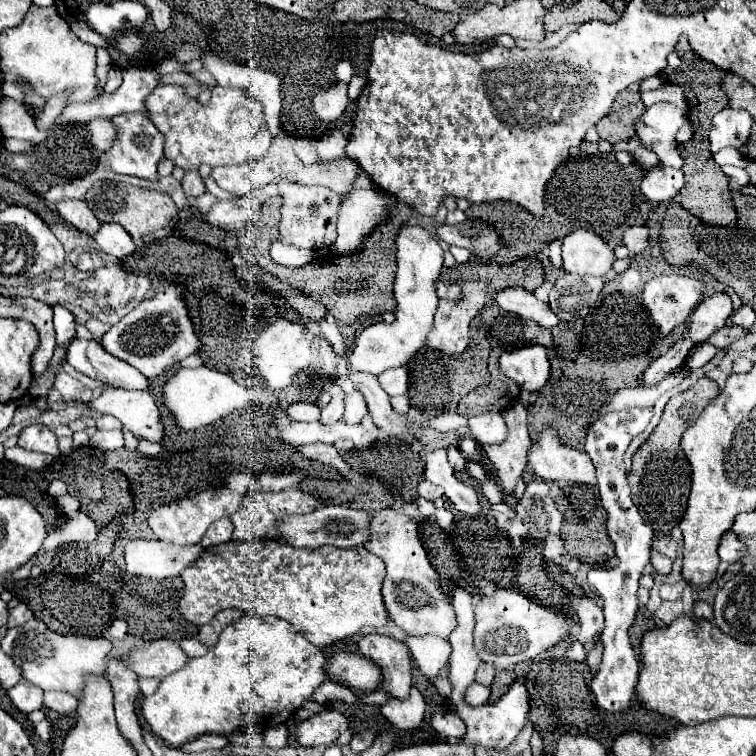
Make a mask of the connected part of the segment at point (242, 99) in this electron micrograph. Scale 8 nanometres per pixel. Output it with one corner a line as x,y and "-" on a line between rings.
216,84
212,88
212,100
200,104
196,98
184,94
184,86
156,86
152,96
146,98
146,114
152,118
160,134
164,134
164,158
186,172
198,170
202,164
214,168
262,158
272,140
264,120
262,102
248,96
242,88

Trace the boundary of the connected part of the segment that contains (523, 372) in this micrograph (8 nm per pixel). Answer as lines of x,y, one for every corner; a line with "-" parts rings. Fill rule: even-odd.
526,346
500,356
500,372
514,380
522,390
540,390
548,376
550,364
544,346

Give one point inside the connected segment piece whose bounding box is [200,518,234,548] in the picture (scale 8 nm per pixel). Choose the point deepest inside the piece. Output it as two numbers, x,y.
221,532

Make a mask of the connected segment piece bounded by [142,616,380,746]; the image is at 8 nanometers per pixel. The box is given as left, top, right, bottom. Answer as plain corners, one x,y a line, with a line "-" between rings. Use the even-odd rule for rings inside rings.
242,616
220,632
216,646
208,650
208,654
190,658
188,666
162,678
156,694
144,698
142,714
158,738
170,746
182,746
208,732
230,734
244,726
258,724
272,728
286,724
286,720
290,720
306,702
310,702
312,694
324,682
344,684
360,694
368,694
380,688
380,668
356,652
338,652
328,658
286,620
278,620
274,616

